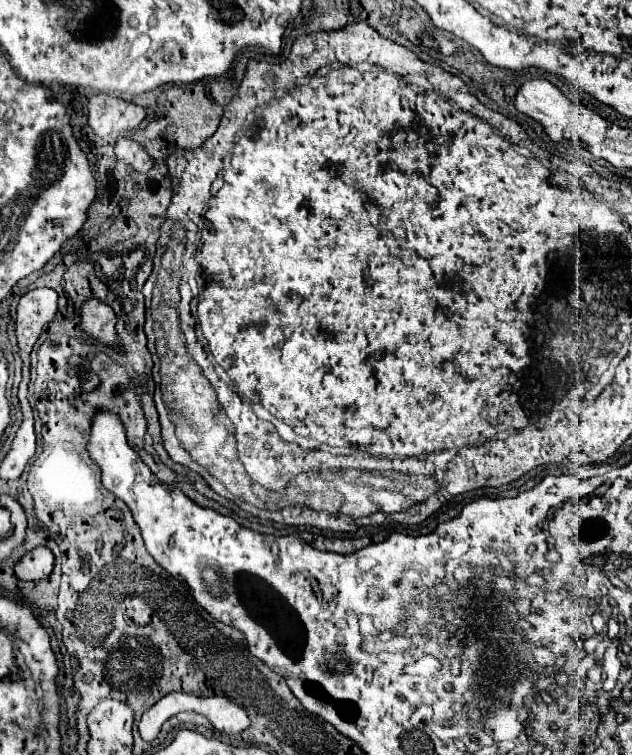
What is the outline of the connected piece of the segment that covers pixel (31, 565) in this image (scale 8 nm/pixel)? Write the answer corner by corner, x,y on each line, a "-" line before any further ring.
35,547
27,551
15,563
15,575
23,581
41,581
53,571
53,553
47,547

